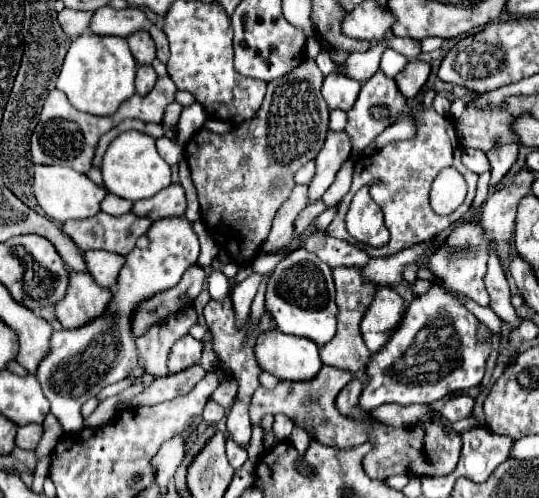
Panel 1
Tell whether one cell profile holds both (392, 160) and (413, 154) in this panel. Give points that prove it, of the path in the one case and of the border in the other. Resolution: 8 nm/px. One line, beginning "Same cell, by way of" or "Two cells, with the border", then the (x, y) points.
Same cell, by way of (402, 154)

